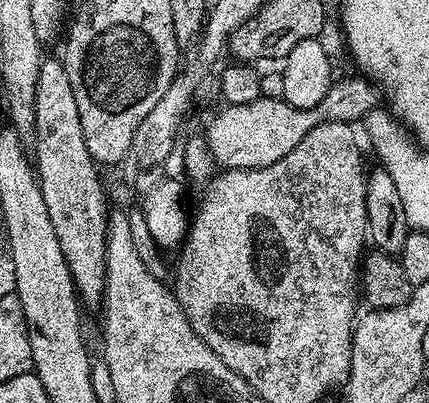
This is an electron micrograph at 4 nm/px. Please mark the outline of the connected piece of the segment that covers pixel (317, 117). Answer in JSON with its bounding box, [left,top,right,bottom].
[204,76,380,170]

